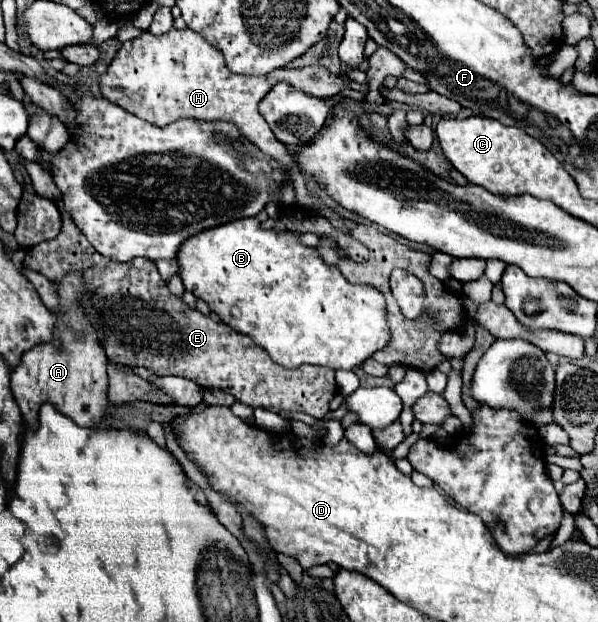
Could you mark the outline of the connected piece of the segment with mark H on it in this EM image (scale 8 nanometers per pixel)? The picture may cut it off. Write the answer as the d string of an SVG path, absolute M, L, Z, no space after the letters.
M170 29L166 35L152 35L152 33L144 33L142 37L138 39L132 39L132 41L126 41L114 61L110 63L108 71L100 77L100 89L102 89L102 95L106 99L110 99L112 103L118 103L120 107L124 107L126 111L142 117L144 121L150 121L158 127L166 127L178 119L200 119L206 121L230 121L234 123L244 135L248 135L248 139L266 155L270 157L276 157L276 160L283 163L288 168L290 174L300 174L292 169L297 169L296 164L290 155L288 155L288 149L286 146L278 141L274 137L274 133L270 131L270 127L264 123L260 111L258 111L258 103L266 97L266 93L270 91L270 87L274 87L276 83L290 83L292 87L298 90L304 91L316 97L325 98L330 97L345 89L356 91L368 91L368 87L364 85L358 85L354 81L345 82L342 77L332 77L324 67L320 65L310 65L310 67L302 67L302 69L274 69L266 75L236 75L232 73L228 67L226 67L226 61L224 61L224 55L212 47L206 39L202 39L198 33L190 31L190 29Z

